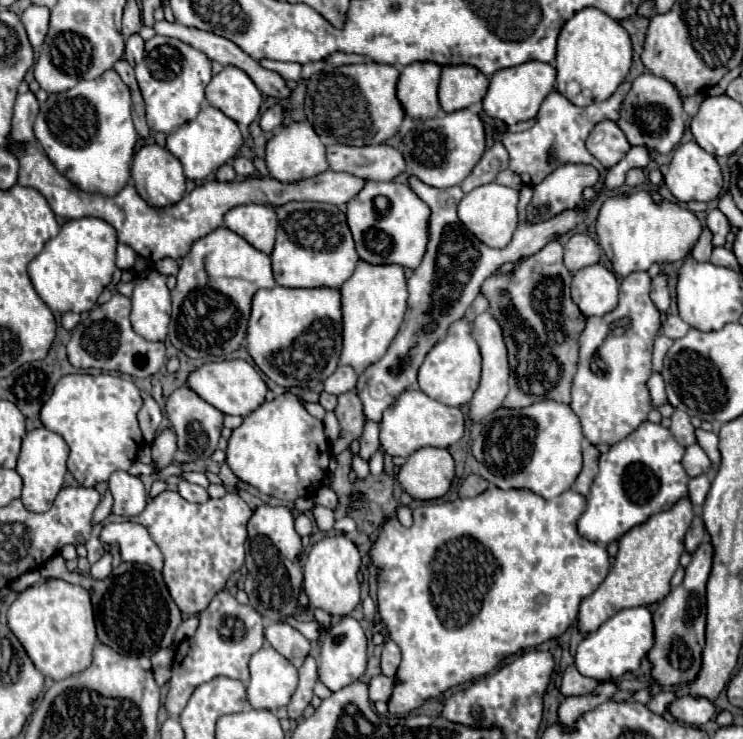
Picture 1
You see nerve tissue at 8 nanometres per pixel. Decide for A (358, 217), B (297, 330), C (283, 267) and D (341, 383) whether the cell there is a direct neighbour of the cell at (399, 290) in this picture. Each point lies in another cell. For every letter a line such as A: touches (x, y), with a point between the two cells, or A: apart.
A: touches (383, 263)
B: touches (341, 325)
C: touches (351, 275)
D: touches (351, 367)

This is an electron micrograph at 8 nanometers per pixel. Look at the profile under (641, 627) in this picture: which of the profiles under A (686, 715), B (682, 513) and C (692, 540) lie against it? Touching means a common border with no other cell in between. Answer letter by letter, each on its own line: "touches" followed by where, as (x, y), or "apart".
A: apart
B: touches (616, 613)
C: apart

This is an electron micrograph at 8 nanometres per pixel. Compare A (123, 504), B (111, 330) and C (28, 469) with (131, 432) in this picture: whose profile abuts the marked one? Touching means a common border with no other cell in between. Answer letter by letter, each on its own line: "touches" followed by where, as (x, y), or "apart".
A: touches (114, 472)
B: touches (115, 373)
C: touches (64, 441)

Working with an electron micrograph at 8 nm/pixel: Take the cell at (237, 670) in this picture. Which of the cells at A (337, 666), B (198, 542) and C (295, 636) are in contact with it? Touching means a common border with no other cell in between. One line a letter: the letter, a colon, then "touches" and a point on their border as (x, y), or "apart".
A: apart
B: touches (210, 601)
C: touches (263, 633)

